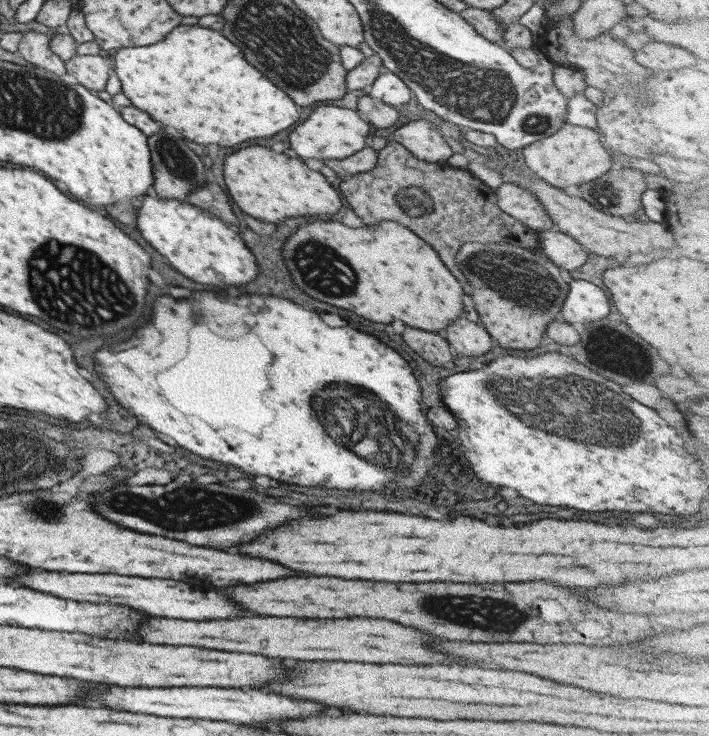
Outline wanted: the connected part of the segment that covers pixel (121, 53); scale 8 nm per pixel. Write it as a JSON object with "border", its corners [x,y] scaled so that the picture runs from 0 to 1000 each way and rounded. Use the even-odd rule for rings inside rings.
{"border":[[[279,33],[276,34],[251,34],[244,38],[226,57],[210,61],[192,61],[183,65],[171,65],[164,71],[161,82],[158,83],[158,96],[164,99],[164,103],[169,107],[172,128],[181,132],[181,136],[186,139],[188,144],[195,149],[203,149],[209,152],[220,166],[228,166],[231,171],[243,171],[248,174],[260,188],[276,193],[276,196],[307,196],[307,198],[339,198],[341,193],[347,190],[358,190],[358,188],[381,188],[403,174],[409,174],[417,163],[420,163],[420,144],[409,136],[409,130],[403,130],[395,120],[389,120],[375,103],[370,103],[361,92],[355,92],[341,71],[333,65],[324,54],[315,49],[312,42],[299,41],[298,38],[288,38]]]}

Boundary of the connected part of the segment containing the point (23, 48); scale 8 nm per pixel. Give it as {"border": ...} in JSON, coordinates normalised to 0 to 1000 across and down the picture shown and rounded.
{"border":[[[48,42],[30,43],[31,56],[25,61],[24,72],[51,91],[59,91],[71,98],[93,102],[96,101],[92,83],[79,76],[69,64],[69,56],[76,48],[49,45]]]}

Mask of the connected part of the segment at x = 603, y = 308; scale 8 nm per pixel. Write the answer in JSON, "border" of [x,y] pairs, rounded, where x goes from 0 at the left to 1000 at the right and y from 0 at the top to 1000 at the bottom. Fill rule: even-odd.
{"border":[[[810,379],[803,386],[803,398],[788,432],[818,446],[815,440],[832,440],[855,432],[862,414],[863,410],[846,390],[827,380]]]}

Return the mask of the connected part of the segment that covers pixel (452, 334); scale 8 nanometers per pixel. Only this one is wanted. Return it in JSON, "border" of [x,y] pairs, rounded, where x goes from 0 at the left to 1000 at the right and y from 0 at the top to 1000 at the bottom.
{"border":[[[654,432],[635,440],[621,457],[640,470],[645,481],[652,484],[680,484],[694,476],[697,462],[678,439],[660,438]]]}

